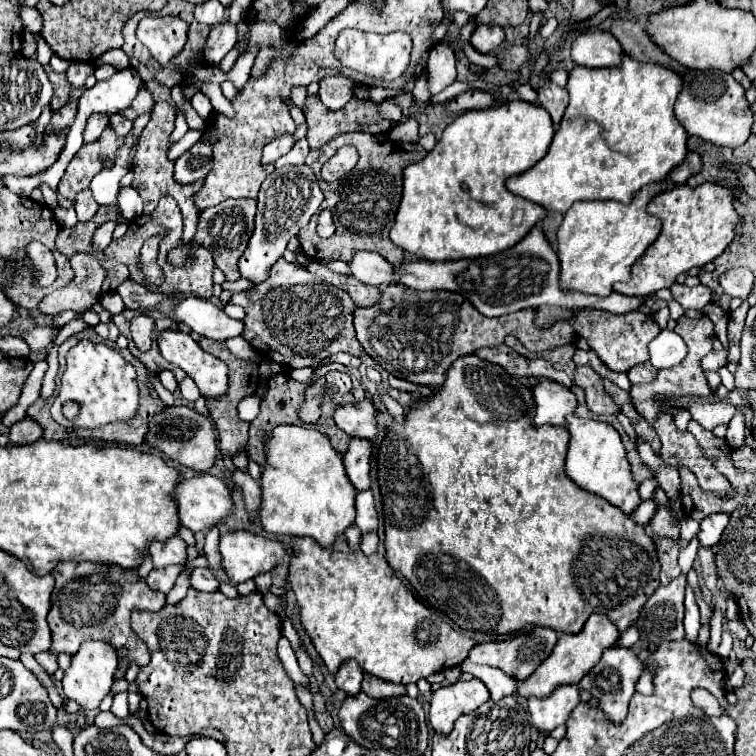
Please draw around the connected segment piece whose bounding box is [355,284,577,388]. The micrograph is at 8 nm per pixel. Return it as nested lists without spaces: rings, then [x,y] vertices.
[[[391,284],[381,290],[377,304],[355,310],[355,330],[365,354],[377,360],[389,374],[419,386],[439,388],[451,362],[479,348],[499,346],[507,334],[519,338],[531,352],[545,352],[575,342],[577,336],[571,324],[555,322],[549,330],[537,330],[533,318],[535,312],[531,308],[503,314],[499,318],[485,318],[457,292],[417,292],[403,284]]]

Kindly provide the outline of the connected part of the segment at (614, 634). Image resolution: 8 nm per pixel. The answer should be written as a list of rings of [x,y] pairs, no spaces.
[[[591,614],[583,626],[583,630],[579,634],[561,634],[551,656],[523,682],[519,682],[519,696],[525,696],[525,698],[545,698],[549,696],[549,692],[553,692],[559,684],[577,684],[583,674],[587,674],[597,662],[599,662],[599,656],[603,654],[605,648],[611,648],[611,646],[617,646],[619,642],[619,630],[615,628],[615,624],[603,616],[603,614]]]

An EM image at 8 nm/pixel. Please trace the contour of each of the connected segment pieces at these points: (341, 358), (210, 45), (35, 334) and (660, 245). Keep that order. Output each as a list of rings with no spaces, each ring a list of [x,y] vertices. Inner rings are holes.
[[[337,354],[337,356],[329,356],[329,358],[325,358],[325,360],[321,360],[321,362],[317,362],[317,364],[313,364],[311,368],[319,368],[319,366],[323,366],[323,364],[329,364],[329,362],[339,362],[339,364],[343,364],[343,366],[347,366],[347,368],[359,368],[359,364],[361,364],[361,360],[357,358],[357,356],[351,356],[351,354]]]
[[[229,20],[217,24],[211,28],[211,34],[207,38],[205,44],[205,58],[209,66],[219,66],[221,58],[235,46],[237,42],[237,30],[235,24],[231,24]]]
[[[37,326],[31,332],[21,332],[21,338],[29,344],[29,348],[33,352],[37,352],[39,348],[51,348],[55,342],[59,328],[51,328],[51,326]]]
[[[681,184],[673,190],[667,190],[647,206],[649,214],[657,216],[663,224],[659,238],[647,248],[647,252],[637,260],[637,266],[631,268],[631,280],[627,284],[617,284],[615,292],[627,296],[651,296],[661,288],[675,284],[681,272],[699,268],[715,260],[733,240],[735,226],[739,222],[737,212],[733,210],[731,190],[719,184],[701,184],[689,188]]]

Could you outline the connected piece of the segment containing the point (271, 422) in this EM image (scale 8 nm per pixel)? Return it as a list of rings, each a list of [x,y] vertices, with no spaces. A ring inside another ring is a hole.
[[[277,374],[267,382],[267,394],[261,400],[261,412],[251,422],[247,452],[257,462],[263,464],[263,442],[271,434],[271,428],[279,424],[303,424],[297,416],[301,406],[301,396],[307,388],[305,382],[297,382],[287,374]]]

